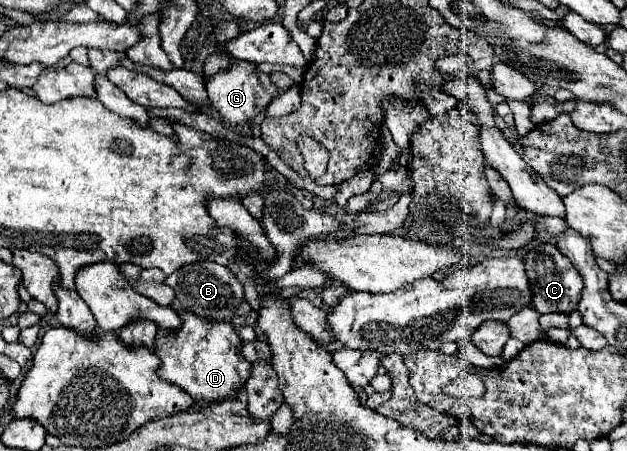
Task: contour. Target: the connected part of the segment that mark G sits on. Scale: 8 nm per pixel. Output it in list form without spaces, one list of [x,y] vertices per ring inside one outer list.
[[[230,56],[230,60],[232,60],[230,68],[220,70],[218,74],[206,78],[206,92],[208,92],[212,106],[232,126],[236,126],[236,124],[248,122],[256,114],[260,114],[278,96],[278,88],[268,80],[268,74],[258,70],[256,64],[248,64],[246,60],[236,60],[234,56]]]

